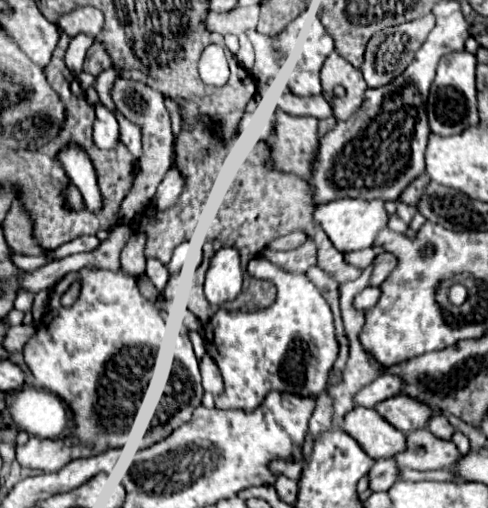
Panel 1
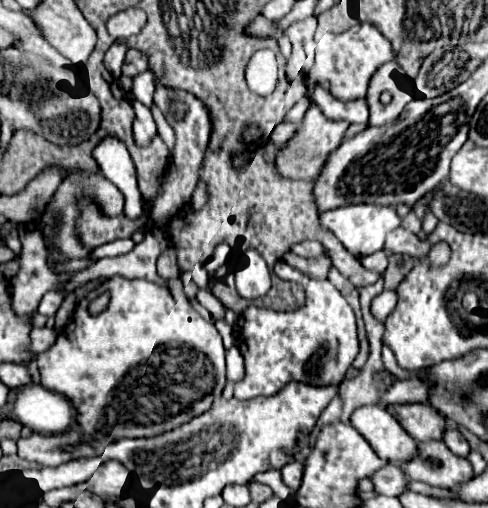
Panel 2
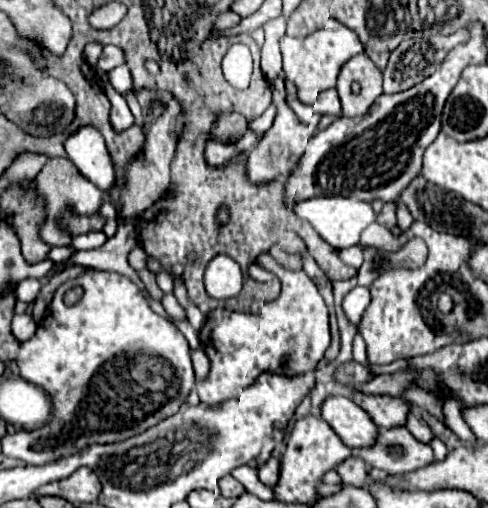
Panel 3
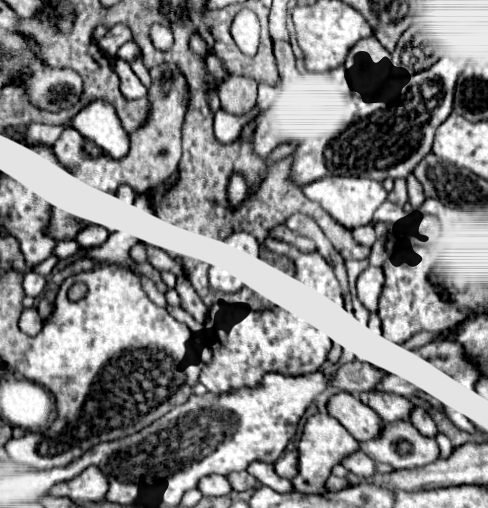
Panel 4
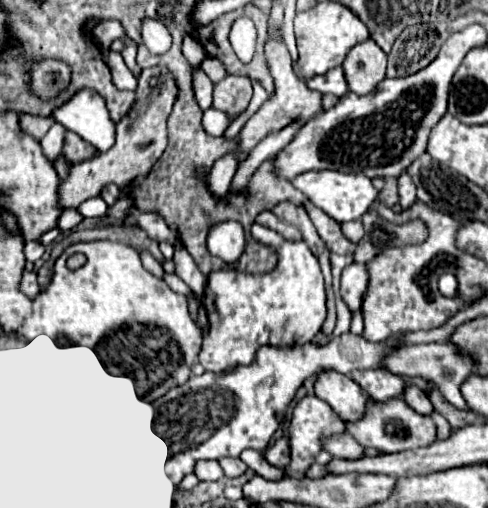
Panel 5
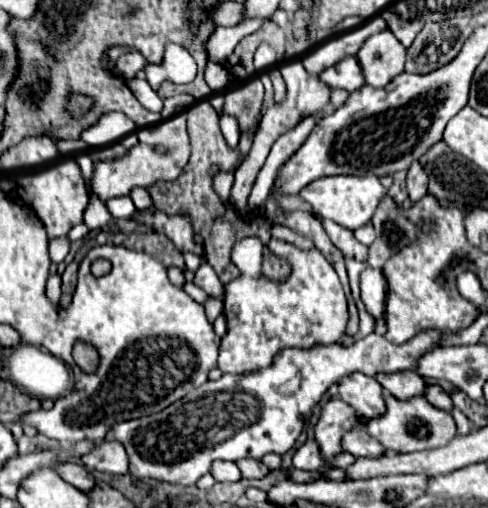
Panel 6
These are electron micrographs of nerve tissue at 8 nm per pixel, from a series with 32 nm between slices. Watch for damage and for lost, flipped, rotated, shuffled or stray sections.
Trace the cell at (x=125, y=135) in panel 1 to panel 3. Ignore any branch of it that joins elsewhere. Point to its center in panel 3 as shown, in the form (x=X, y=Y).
(x=131, y=99)

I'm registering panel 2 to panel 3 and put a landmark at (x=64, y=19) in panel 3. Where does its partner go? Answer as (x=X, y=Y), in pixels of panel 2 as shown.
(x=84, y=26)

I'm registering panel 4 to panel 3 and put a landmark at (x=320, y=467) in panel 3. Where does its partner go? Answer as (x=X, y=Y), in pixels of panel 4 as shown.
(x=334, y=461)

